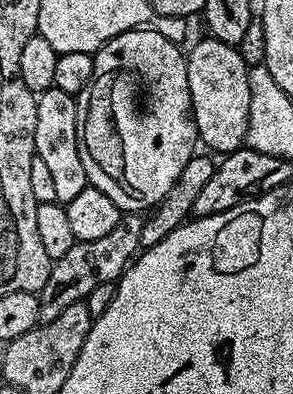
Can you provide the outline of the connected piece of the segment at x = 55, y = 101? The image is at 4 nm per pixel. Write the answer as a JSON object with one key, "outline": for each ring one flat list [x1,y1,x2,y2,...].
{"outline":[[48,87,37,95,37,116,35,117,35,155,47,165,53,178,57,202,64,205,75,201,78,193,83,193,89,178,81,160,79,138,79,103,76,98,58,87]]}

